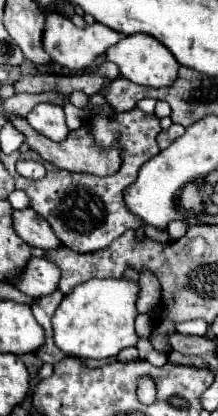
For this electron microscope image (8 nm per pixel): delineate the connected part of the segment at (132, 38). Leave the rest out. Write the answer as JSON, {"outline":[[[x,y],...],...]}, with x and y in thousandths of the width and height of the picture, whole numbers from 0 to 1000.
{"outline":[[[670,82],[569,87],[541,106],[505,111],[486,120],[486,144],[523,149],[550,163],[560,188],[606,192],[615,202],[697,207],[697,212],[761,212],[761,207],[798,202],[798,192],[817,192],[817,168],[826,168],[817,144],[771,125],[771,115],[743,101],[725,101]]]}

